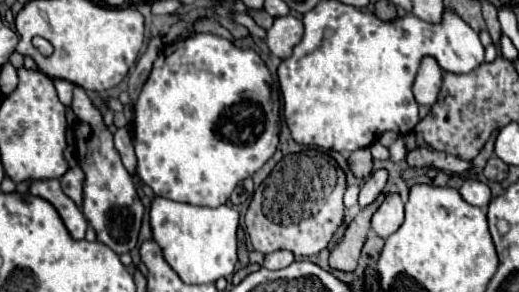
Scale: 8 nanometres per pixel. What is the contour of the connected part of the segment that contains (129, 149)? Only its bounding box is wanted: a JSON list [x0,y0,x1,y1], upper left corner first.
[115,128,135,174]

